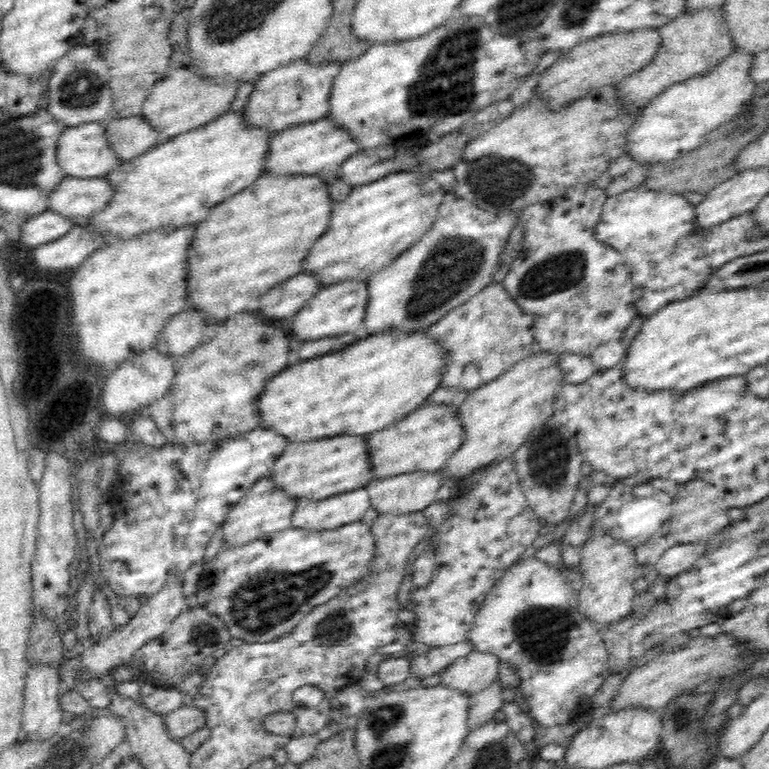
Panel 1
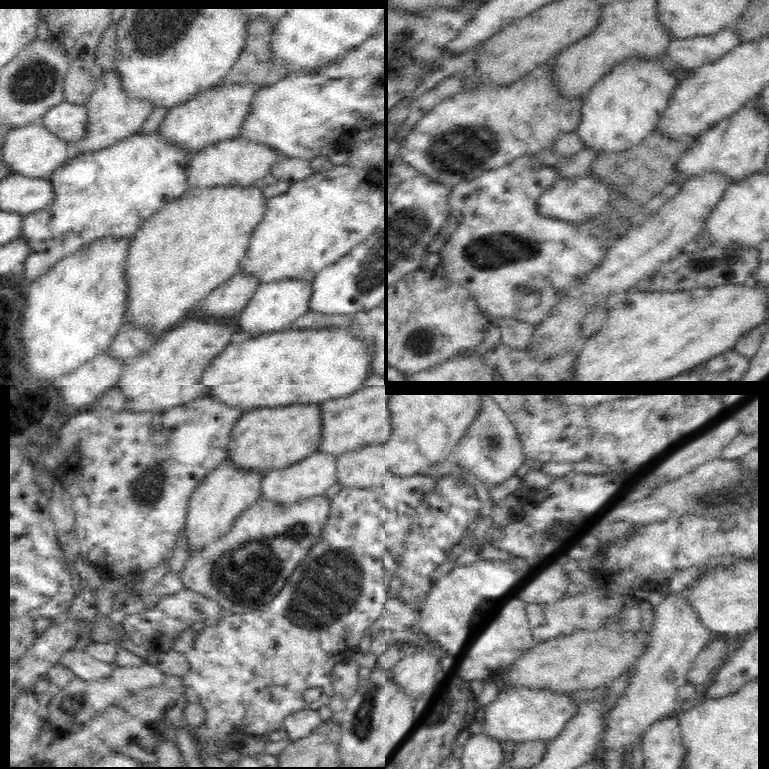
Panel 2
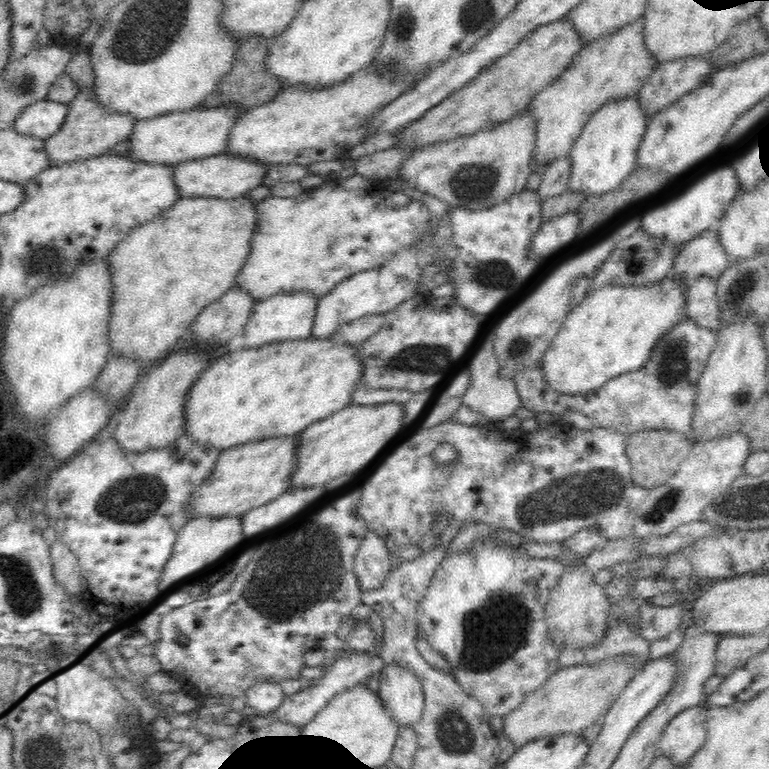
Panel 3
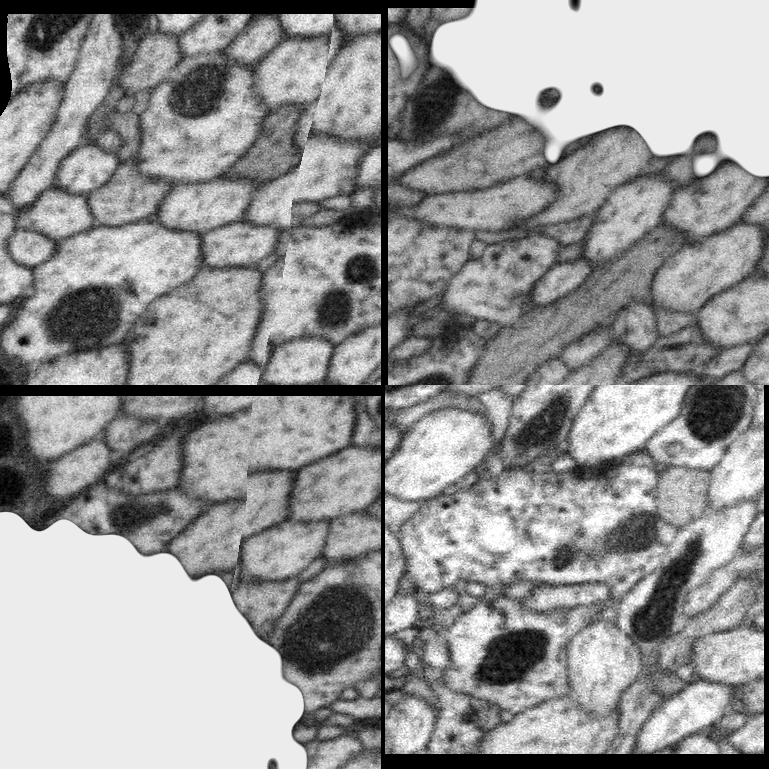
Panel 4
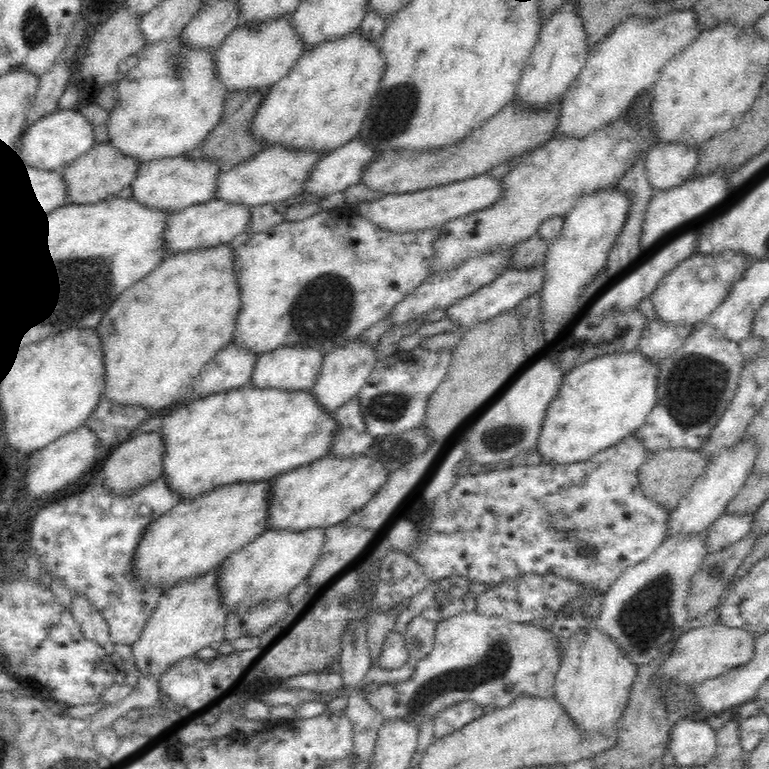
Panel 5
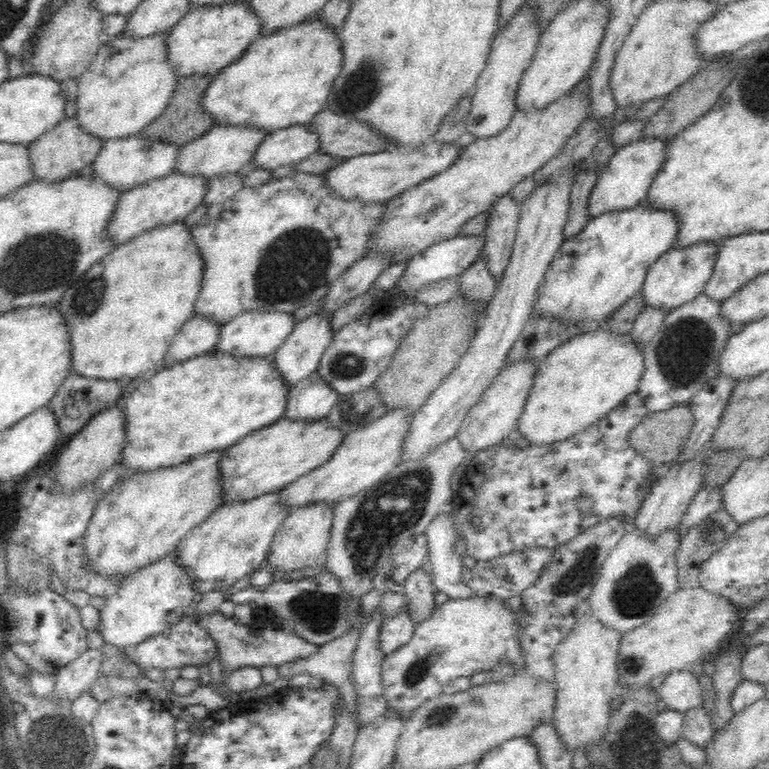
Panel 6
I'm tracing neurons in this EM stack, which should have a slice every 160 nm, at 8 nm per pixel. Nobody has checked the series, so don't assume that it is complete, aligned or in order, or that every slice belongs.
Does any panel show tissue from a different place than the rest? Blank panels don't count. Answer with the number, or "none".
none

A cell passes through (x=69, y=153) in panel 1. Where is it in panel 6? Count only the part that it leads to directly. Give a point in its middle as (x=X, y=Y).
(x=2, y=168)

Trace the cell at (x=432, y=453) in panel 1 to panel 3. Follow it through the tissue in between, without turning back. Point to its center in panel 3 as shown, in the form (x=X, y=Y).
(x=350, y=440)

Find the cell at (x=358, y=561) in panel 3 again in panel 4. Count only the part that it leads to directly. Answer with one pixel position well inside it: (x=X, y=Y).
(x=403, y=613)

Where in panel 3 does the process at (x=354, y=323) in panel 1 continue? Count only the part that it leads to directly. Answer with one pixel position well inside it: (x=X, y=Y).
(x=287, y=315)

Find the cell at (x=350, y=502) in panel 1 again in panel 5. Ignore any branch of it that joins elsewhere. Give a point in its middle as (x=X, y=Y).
(x=271, y=567)

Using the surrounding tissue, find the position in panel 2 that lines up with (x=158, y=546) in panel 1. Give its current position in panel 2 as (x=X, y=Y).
(x=134, y=510)

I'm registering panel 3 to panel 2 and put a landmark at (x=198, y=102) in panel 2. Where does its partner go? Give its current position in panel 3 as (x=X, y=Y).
(x=207, y=98)

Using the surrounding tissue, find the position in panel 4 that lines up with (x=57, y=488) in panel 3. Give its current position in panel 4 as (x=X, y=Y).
(x=74, y=504)

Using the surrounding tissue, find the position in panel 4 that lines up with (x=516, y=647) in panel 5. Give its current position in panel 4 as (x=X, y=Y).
(x=522, y=654)

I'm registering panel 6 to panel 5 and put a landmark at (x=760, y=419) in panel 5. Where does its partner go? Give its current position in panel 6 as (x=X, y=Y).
(x=754, y=379)

